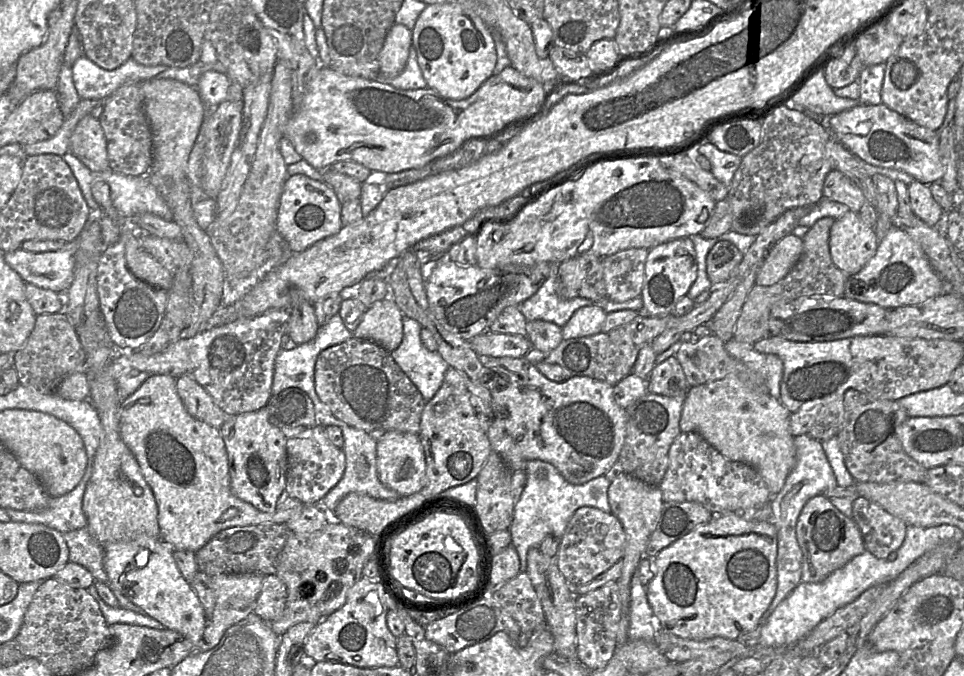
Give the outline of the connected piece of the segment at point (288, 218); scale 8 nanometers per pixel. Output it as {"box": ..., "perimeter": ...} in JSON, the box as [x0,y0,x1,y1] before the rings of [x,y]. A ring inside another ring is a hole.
{"box":[276,174,341,252],"perimeter":[[[304,174],[288,175],[280,198],[276,230],[286,241],[289,251],[302,252],[316,242],[338,233],[341,227],[341,203],[329,185]]]}

